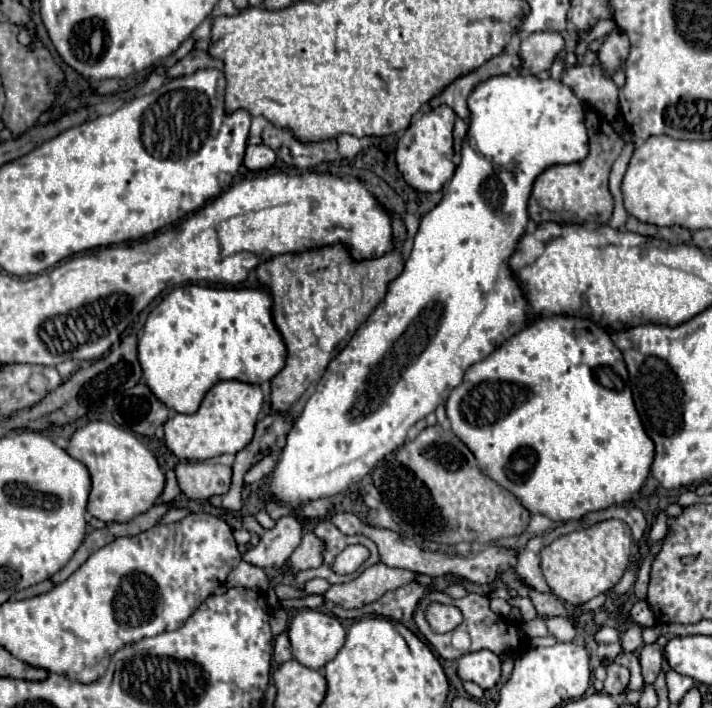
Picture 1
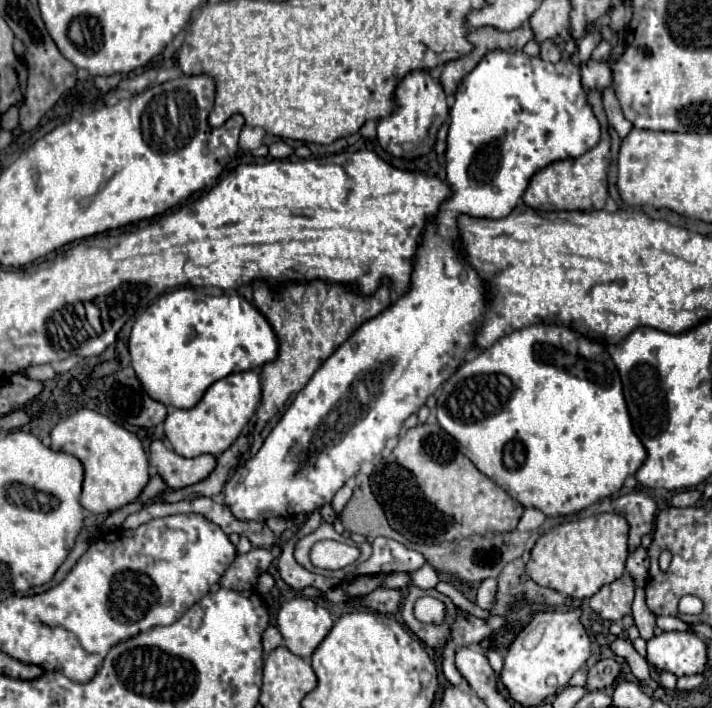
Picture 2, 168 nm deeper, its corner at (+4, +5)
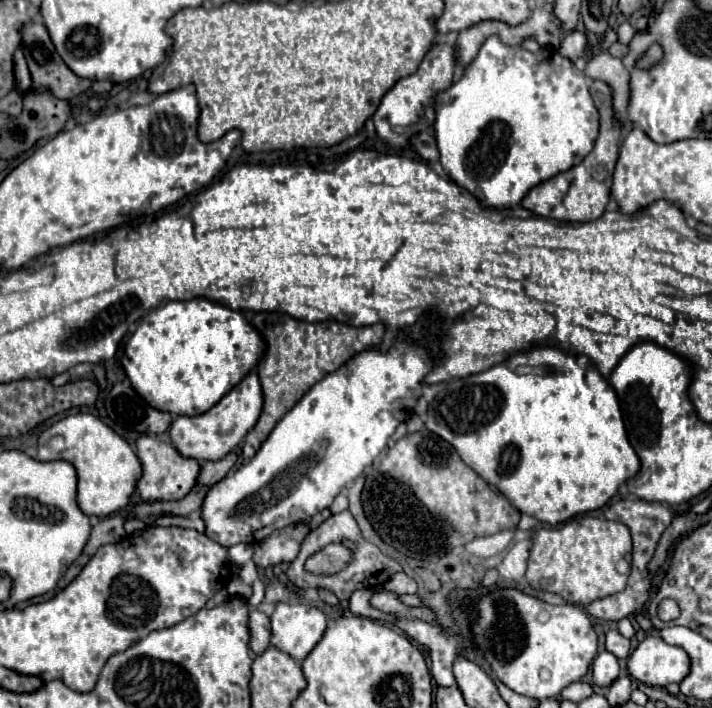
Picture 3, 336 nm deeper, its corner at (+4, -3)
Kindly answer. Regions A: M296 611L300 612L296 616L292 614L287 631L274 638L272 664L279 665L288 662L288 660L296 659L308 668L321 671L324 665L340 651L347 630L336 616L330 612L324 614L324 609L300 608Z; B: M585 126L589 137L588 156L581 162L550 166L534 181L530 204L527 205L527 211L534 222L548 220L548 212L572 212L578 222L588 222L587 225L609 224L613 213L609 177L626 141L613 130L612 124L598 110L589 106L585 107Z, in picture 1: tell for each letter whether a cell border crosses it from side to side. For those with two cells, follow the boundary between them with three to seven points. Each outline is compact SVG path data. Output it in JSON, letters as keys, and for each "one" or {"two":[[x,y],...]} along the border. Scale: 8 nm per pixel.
{"A":{"two":[[287,631],[290,645],[293,658]]},"B":"one"}

